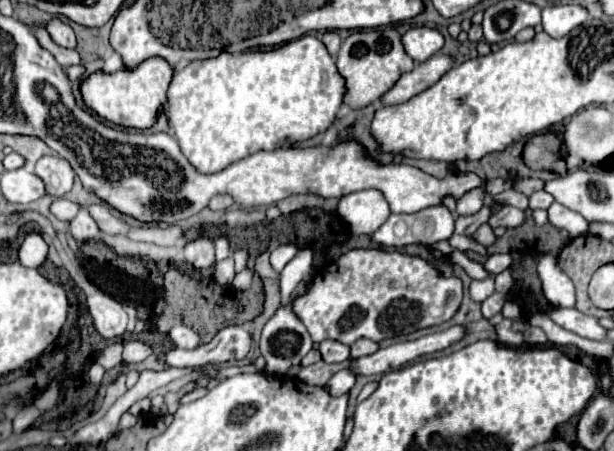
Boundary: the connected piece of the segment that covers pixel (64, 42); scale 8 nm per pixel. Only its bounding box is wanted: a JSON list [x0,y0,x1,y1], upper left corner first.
[46,19,76,49]

